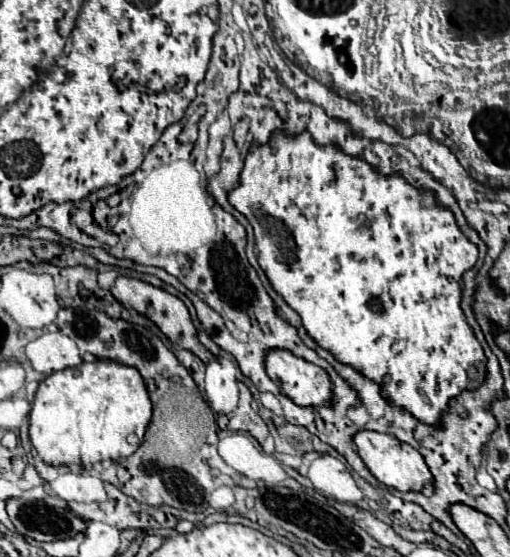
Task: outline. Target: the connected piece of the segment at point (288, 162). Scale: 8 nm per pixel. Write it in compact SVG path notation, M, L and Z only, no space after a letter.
M275 131L271 141L267 145L253 145L245 167L241 171L241 183L237 189L229 193L231 205L243 213L249 223L255 229L255 243L259 251L259 265L269 277L275 291L287 301L289 307L293 307L307 329L307 333L327 351L335 355L337 361L347 363L355 369L359 369L365 377L377 381L383 389L383 395L403 409L407 409L413 417L417 417L423 423L435 425L439 423L441 413L447 409L447 403L451 397L459 395L463 389L475 389L483 377L485 377L485 355L475 339L471 327L465 321L465 315L461 311L461 277L467 269L471 269L477 261L477 247L467 241L467 237L459 231L455 217L449 209L443 209L437 205L433 193L419 191L411 187L405 179L399 179L395 175L379 175L371 165L367 165L359 157L349 157L337 147L319 147L313 143L309 133L301 133L297 137L285 137L283 133Z

